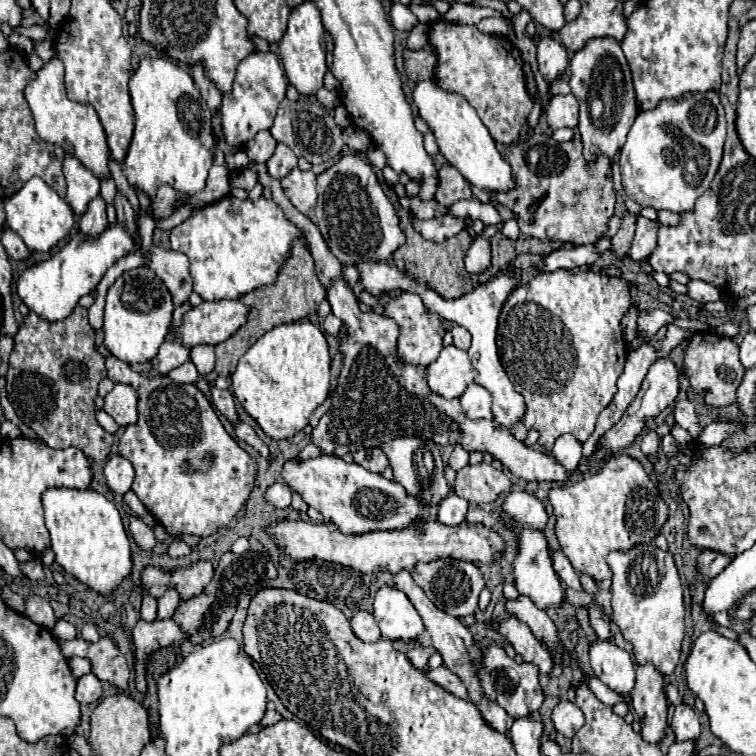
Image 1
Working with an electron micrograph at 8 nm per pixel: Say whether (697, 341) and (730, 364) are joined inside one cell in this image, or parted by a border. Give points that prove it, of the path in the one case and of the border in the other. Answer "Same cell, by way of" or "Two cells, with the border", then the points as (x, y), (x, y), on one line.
Same cell, by way of (701, 349), (729, 355)

